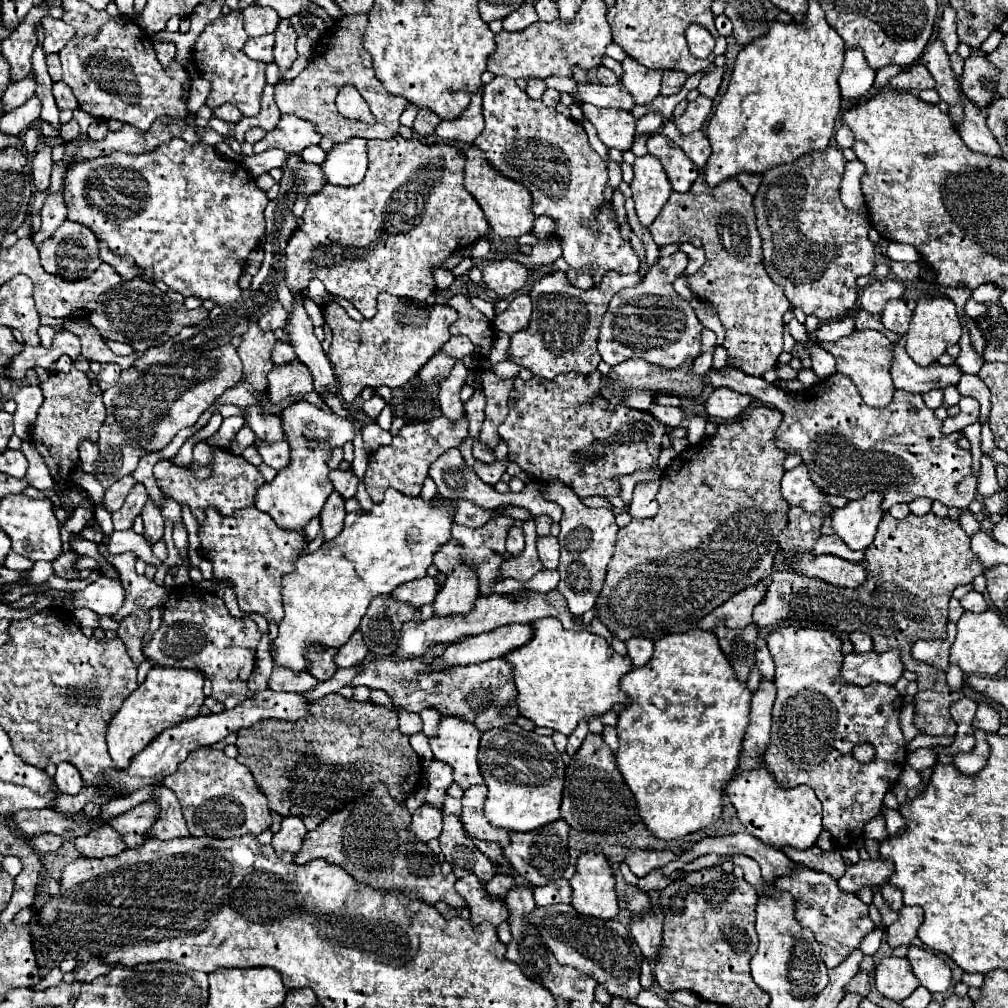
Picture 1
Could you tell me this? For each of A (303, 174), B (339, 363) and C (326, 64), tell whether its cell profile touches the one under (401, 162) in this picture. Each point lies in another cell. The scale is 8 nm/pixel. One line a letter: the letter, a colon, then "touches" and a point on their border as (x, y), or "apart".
A: touches (318, 192)
B: touches (391, 294)
C: touches (382, 139)

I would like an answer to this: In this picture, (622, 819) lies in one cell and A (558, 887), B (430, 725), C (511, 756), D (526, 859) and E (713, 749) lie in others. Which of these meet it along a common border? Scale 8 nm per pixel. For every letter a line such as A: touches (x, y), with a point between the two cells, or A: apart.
A: apart
B: apart
C: touches (562, 792)
D: touches (566, 822)
E: touches (627, 785)

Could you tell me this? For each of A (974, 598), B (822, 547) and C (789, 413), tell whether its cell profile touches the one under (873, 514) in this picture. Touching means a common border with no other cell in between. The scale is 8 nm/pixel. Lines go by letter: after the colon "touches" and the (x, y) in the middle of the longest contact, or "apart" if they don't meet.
A: apart
B: touches (847, 544)
C: touches (873, 491)

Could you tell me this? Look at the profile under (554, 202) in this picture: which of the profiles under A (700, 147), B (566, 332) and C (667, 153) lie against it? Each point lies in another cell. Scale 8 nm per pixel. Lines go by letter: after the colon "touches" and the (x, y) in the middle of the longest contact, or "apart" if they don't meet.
A: apart
B: touches (616, 273)
C: apart

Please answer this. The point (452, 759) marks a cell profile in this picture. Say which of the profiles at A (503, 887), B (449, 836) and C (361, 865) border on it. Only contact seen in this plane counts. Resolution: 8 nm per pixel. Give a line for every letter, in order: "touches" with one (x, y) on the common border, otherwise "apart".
A: apart
B: apart
C: apart

